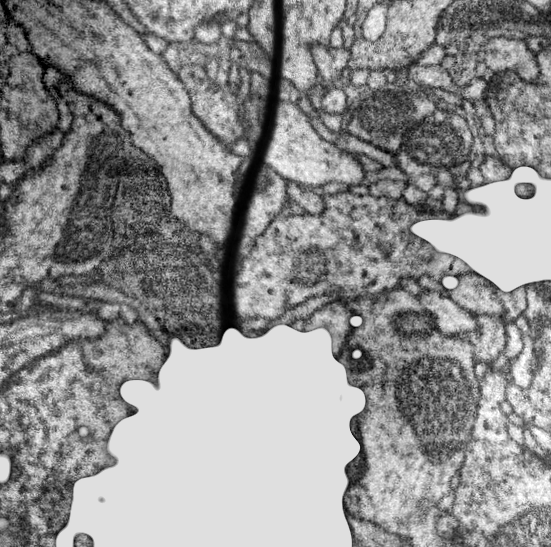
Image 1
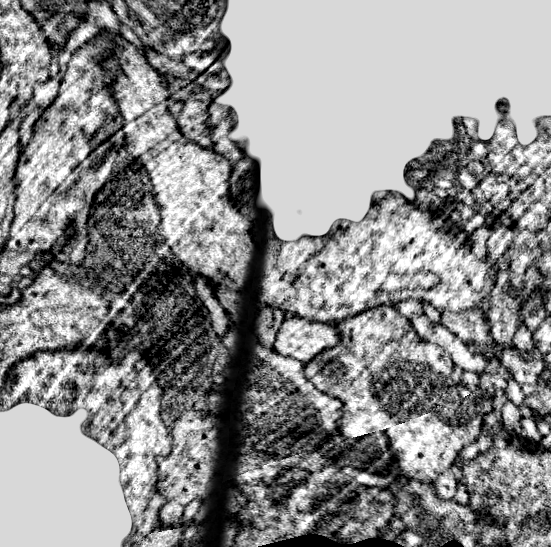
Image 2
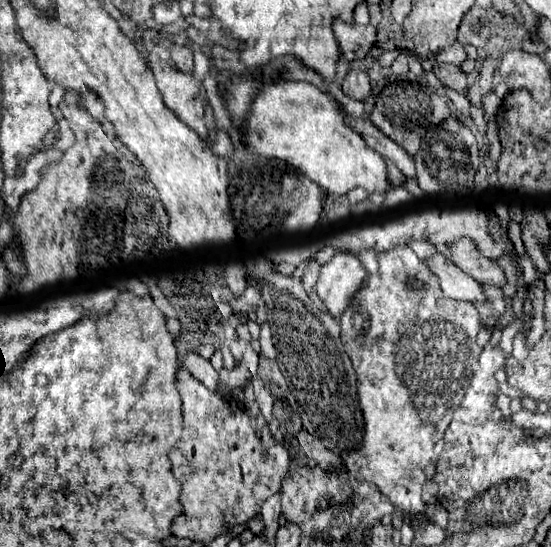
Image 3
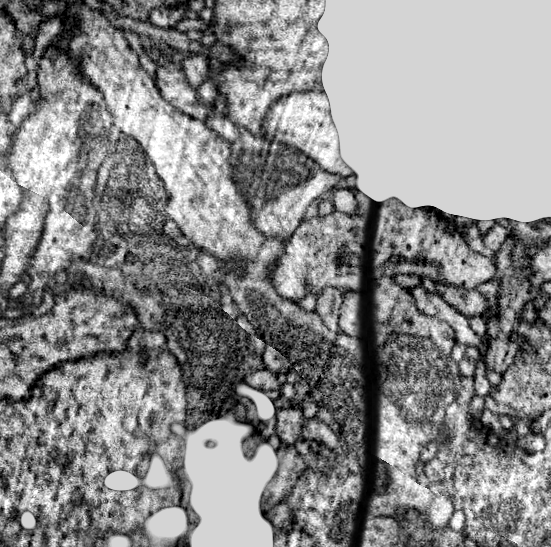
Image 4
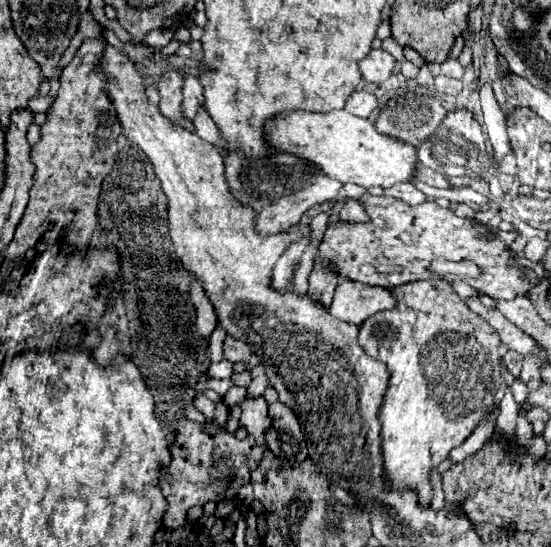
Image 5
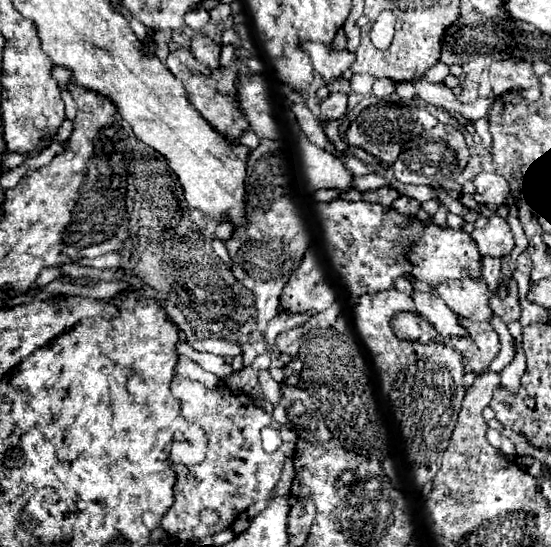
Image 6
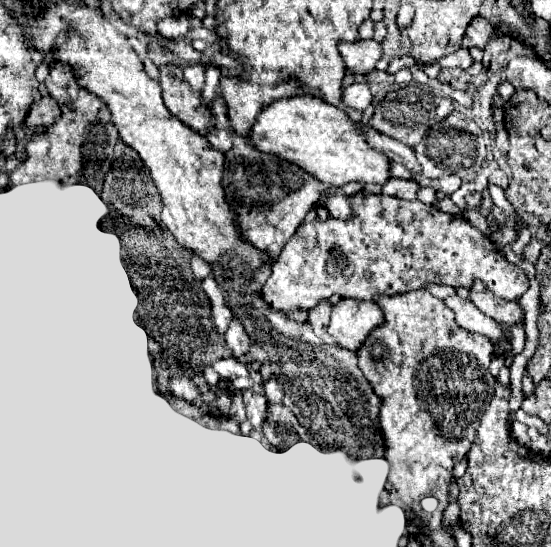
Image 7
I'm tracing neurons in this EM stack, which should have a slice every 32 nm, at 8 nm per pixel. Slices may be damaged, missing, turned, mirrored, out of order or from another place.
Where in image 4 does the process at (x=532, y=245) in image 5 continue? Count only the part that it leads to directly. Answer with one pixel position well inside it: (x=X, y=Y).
(x=497, y=237)

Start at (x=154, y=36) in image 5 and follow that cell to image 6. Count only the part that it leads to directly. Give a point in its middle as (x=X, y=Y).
(x=197, y=17)

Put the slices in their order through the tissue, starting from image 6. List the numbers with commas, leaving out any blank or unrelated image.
6, 1, 3, 7, 4, 2, 5

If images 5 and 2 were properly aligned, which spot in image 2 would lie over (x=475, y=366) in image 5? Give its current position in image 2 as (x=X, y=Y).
(x=433, y=390)

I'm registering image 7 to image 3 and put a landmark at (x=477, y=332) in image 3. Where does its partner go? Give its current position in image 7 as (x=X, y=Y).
(x=488, y=362)

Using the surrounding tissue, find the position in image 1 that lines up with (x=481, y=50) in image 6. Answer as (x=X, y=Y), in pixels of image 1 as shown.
(x=477, y=28)

